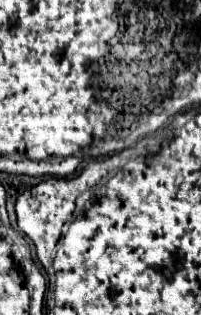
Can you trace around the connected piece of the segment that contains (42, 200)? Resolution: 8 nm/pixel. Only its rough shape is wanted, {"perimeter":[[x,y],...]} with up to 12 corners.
{"perimeter":[[46,179],[16,201],[44,269],[74,211],[76,179]]}

